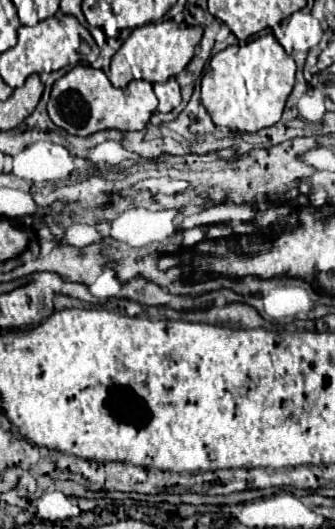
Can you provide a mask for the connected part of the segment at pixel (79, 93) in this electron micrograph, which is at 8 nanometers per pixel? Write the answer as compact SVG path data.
M77 65L61 79L55 81L51 89L51 99L47 103L47 113L51 121L65 129L69 135L87 137L101 129L119 131L141 131L153 111L157 109L157 97L149 81L131 81L125 89L115 89L103 71L89 65Z

